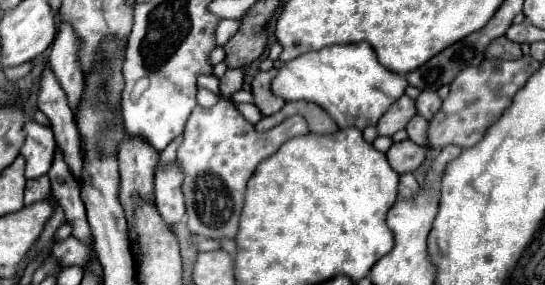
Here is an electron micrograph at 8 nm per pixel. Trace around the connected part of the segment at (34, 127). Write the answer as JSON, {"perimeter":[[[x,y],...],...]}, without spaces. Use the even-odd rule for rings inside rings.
{"perimeter":[[[28,121],[24,129],[26,129],[26,141],[20,153],[26,159],[26,179],[36,179],[50,171],[56,143],[50,127],[44,127],[36,121]]]}

